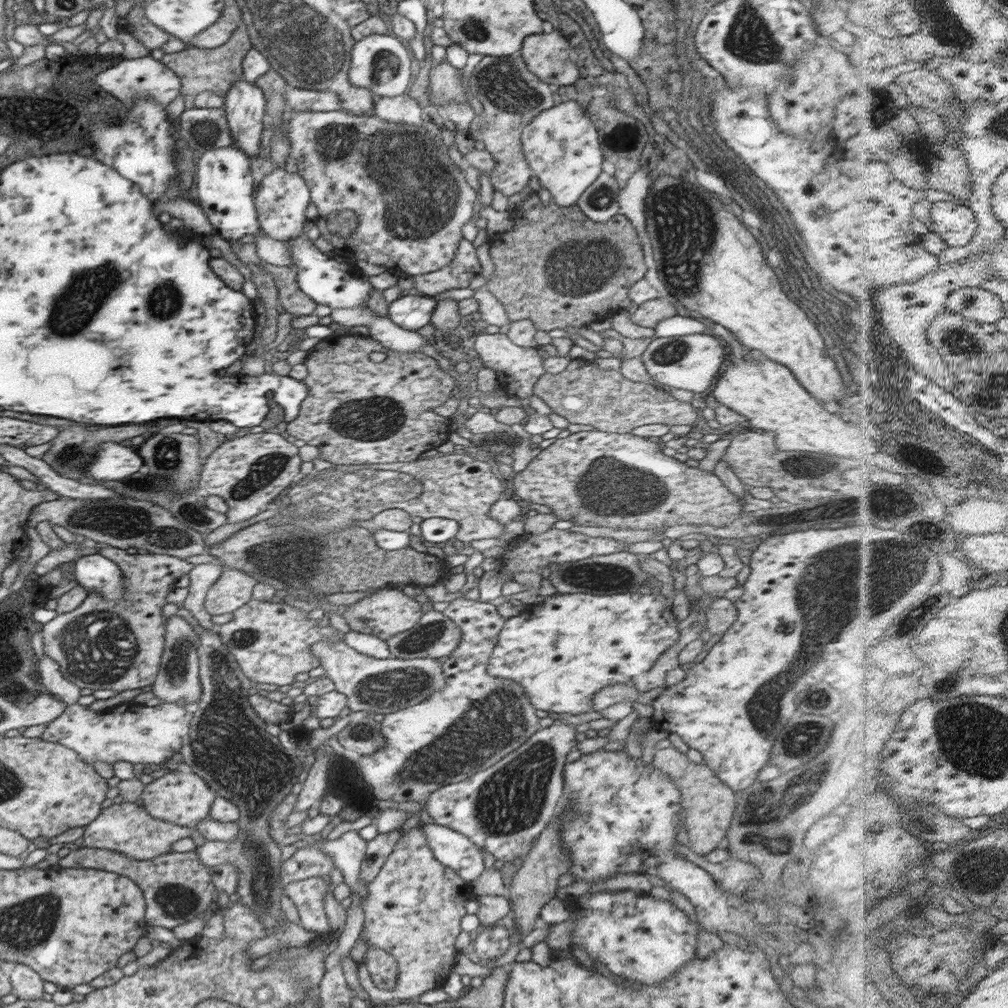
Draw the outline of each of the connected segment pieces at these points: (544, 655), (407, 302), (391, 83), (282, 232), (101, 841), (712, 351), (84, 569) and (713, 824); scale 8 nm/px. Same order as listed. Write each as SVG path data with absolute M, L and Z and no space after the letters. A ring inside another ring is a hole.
M556 594L542 603L506 619L498 633L498 644L490 656L490 676L507 678L520 684L533 707L567 716L593 710L593 698L605 686L631 682L636 675L649 671L658 657L674 646L680 638L679 613L661 594L614 594L602 598L596 594Z
M414 292L403 293L392 303L386 304L389 319L408 330L418 330L431 322L437 300Z
M372 34L356 41L351 51L349 80L354 87L365 88L377 96L400 96L412 80L412 60L409 50L397 38Z
M274 169L266 176L255 196L255 207L257 210L259 224L263 232L274 240L284 241L294 238L303 232L304 216L308 204L311 202L311 194L306 182L298 175L290 174L285 169Z
M126 802L102 809L101 813L84 827L82 838L86 847L122 852L131 859L150 860L172 851L171 844L190 837L192 831L190 827L154 818L145 808Z
M707 331L686 336L655 337L647 350L640 356L647 373L655 381L672 386L672 388L690 390L690 392L698 392L698 394L706 392L712 386L716 374L720 374L720 366L724 362L722 342L708 334L710 332Z
M99 553L84 556L74 562L74 574L78 585L87 593L100 593L105 600L120 600L126 588L123 588L124 576L118 565Z
M692 762L692 766L686 768L686 772L674 780L682 798L683 814L686 820L683 821L686 834L688 834L688 846L694 852L706 855L715 848L725 843L726 832L730 828L734 808L736 808L736 795L728 785L716 776L708 766L698 766Z

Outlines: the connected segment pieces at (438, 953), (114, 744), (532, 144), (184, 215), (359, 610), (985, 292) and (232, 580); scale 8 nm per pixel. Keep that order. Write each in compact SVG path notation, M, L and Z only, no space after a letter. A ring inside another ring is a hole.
M418 825L408 832L403 832L395 850L391 852L376 878L370 881L367 887L368 896L361 903L365 914L361 938L365 940L367 948L374 946L381 948L384 953L392 954L398 960L400 976L394 989L376 988L366 965L360 962L358 964L360 985L368 993L369 1002L374 1005L390 1005L394 1000L407 1002L411 998L419 998L429 990L440 988L457 963L458 951L454 947L454 942L461 932L460 920L467 914L466 901L473 896L471 884L465 882L452 868L436 860L433 850L427 845L423 830Z
M74 703L67 705L64 712L46 724L44 733L40 736L42 740L58 743L66 748L71 748L78 753L80 760L86 764L98 764L98 760L113 764L119 760L134 764L145 763L147 766L166 766L166 761L170 761L172 756L180 750L188 739L191 720L193 719L193 708L186 708L177 703L160 703L155 707L146 705L135 705L122 703L122 708L111 707L110 712L93 711L87 706Z
M572 100L536 115L522 131L522 148L533 176L562 207L576 206L602 172L603 152L599 134L584 110Z
M175 198L175 200L158 202L158 214L162 212L169 212L172 217L183 220L185 228L191 230L194 235L205 236L214 232L202 207L190 200Z
M391 587L348 605L344 613L341 614L351 631L370 634L385 641L400 632L414 628L422 615L420 602Z
M960 287L950 295L949 310L965 314L974 323L998 323L1005 314L1005 304L1000 295L986 287Z
M226 567L206 594L204 606L216 619L219 615L232 613L253 598L256 584L258 582L248 573Z

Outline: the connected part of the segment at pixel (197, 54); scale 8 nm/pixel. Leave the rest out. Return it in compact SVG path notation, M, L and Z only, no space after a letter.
M243 22L236 28L230 40L218 48L184 48L181 52L165 54L161 62L180 78L182 95L196 97L202 92L209 91L225 98L233 84L243 78L243 60L251 48L251 38Z

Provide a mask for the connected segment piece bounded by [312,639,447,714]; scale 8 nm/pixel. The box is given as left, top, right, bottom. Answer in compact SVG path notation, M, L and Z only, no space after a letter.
M324 639L312 646L312 655L320 659L320 667L339 693L348 697L347 706L353 711L366 711L368 714L390 713L402 709L404 706L421 702L424 697L442 690L447 685L447 678L438 660L398 658L372 658L360 654L350 648L345 640Z

